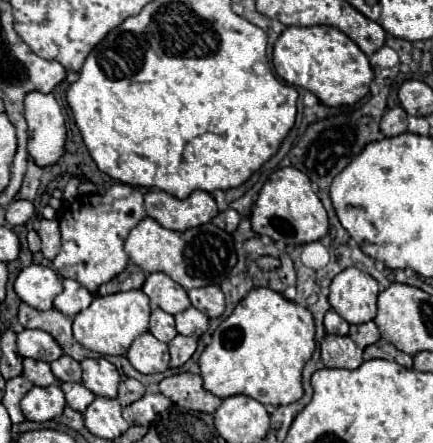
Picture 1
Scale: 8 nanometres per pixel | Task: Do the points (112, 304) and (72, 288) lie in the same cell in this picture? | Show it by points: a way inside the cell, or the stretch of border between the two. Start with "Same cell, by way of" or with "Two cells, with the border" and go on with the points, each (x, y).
Two cells, with the border (72, 318), (77, 313), (83, 311), (83, 309), (87, 309), (93, 302), (95, 295)

